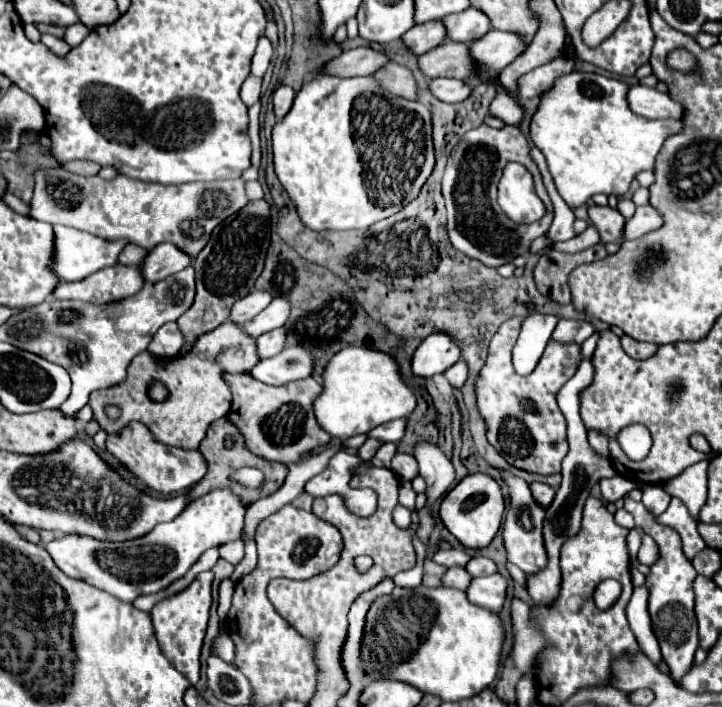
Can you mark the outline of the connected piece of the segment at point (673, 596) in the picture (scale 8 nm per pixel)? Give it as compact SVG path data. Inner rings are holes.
M628 497L624 499L624 509L628 513L632 513L632 517L636 521L636 529L650 535L656 541L658 551L660 551L658 561L654 565L650 565L650 573L646 575L646 589L650 591L648 593L648 613L652 619L654 635L660 643L662 659L670 667L672 679L678 681L692 667L694 651L698 649L698 623L696 623L696 615L694 615L694 591L692 591L696 571L682 551L680 535L672 527L660 525L656 521L656 517L650 511L646 511L646 507L642 503L636 503Z

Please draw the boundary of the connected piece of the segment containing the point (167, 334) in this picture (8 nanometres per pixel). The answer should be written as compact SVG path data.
M166 323L152 337L148 353L152 353L154 357L160 357L160 359L162 357L176 357L182 345L184 345L184 337L178 331L178 325L176 323Z

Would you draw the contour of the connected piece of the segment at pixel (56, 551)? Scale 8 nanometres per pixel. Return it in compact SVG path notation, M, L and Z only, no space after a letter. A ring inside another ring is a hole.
M216 489L198 497L196 501L190 501L174 521L156 525L140 539L108 543L82 535L64 535L48 543L44 549L50 553L58 569L62 569L62 573L68 577L82 579L88 585L118 597L120 601L132 603L138 595L158 593L176 579L184 577L206 549L240 539L244 515L246 505L238 495L234 495L230 489Z

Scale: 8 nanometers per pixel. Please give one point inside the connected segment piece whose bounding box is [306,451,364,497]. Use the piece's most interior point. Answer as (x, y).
(334, 479)

